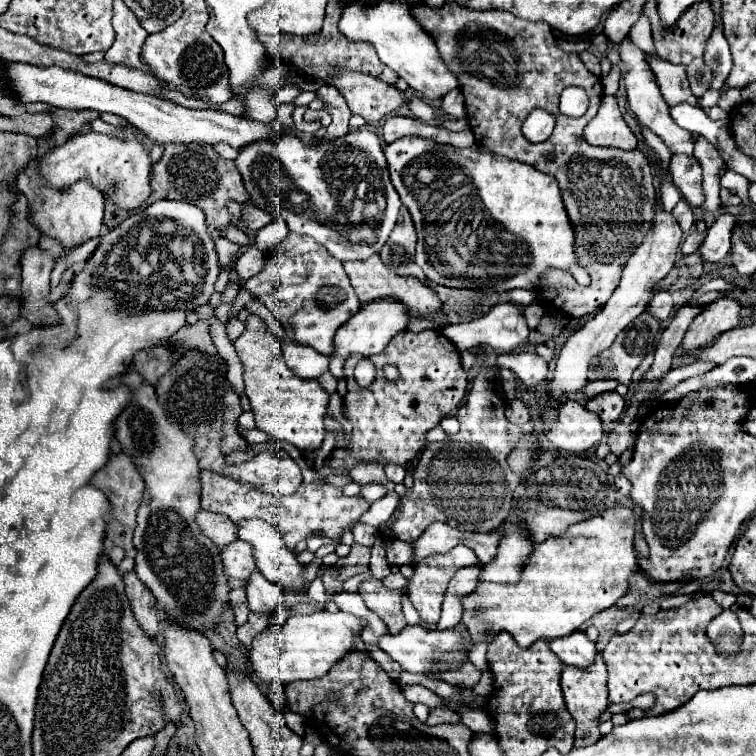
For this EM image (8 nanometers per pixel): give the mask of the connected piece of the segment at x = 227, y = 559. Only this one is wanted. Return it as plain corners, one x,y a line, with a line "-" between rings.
232,541
230,545
226,545
220,551
222,563
224,563
224,573
232,579
242,579
246,581
252,573
252,569
256,569
254,557
252,557
252,547
248,547
246,541

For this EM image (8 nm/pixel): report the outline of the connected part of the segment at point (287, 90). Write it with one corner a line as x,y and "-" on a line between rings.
286,84
274,94
273,101
276,104
291,103
301,92
295,85

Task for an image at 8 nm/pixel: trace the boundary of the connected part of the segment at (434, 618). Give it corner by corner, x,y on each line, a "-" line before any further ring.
458,545
456,549
450,549
448,553
426,557
426,559
422,559
422,561
418,561
414,565
414,575
408,579
406,593
408,593
408,599
412,595
412,605
416,607
418,615
420,615
420,619
424,623
438,623
438,619
440,619
440,607
442,607
442,599
444,599
448,581
454,577
454,573
458,569
474,565
474,563
478,563
476,553
472,549
468,549
468,547
464,547
464,545

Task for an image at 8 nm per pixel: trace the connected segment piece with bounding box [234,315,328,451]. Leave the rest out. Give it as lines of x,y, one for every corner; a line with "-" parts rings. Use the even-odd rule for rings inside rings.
248,315
244,333
234,341
236,353
244,367
246,395
252,403
256,429
268,433
274,441
286,441
300,451
316,451
324,441
324,411
328,405
328,393
318,381
300,381
286,365
282,345
256,317

